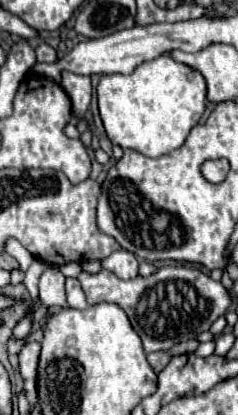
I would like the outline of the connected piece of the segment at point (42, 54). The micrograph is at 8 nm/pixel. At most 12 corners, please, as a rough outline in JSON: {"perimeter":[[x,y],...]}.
{"perimeter":[[49,44],[37,46],[39,62],[57,62],[55,48]]}

